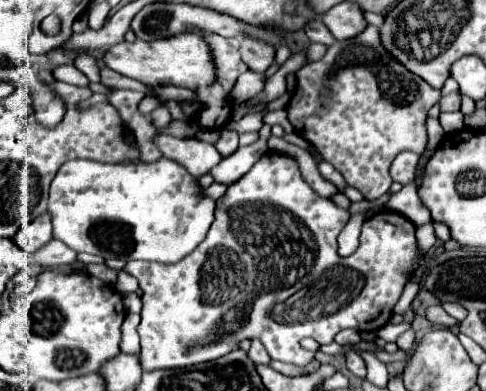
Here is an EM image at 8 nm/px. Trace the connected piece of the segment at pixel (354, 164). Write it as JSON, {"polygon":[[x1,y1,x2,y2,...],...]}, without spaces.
{"polygon":[[367,26,359,36,345,42,335,42,327,48,327,54,321,60,303,66,295,78,297,86,289,100,289,122,293,124,295,132,313,144,319,156,333,164,343,174,345,182,363,192,367,200,377,200,389,190,389,166,399,152,425,152,427,110,437,104,441,92,387,56,383,46,379,46,379,28]]}

